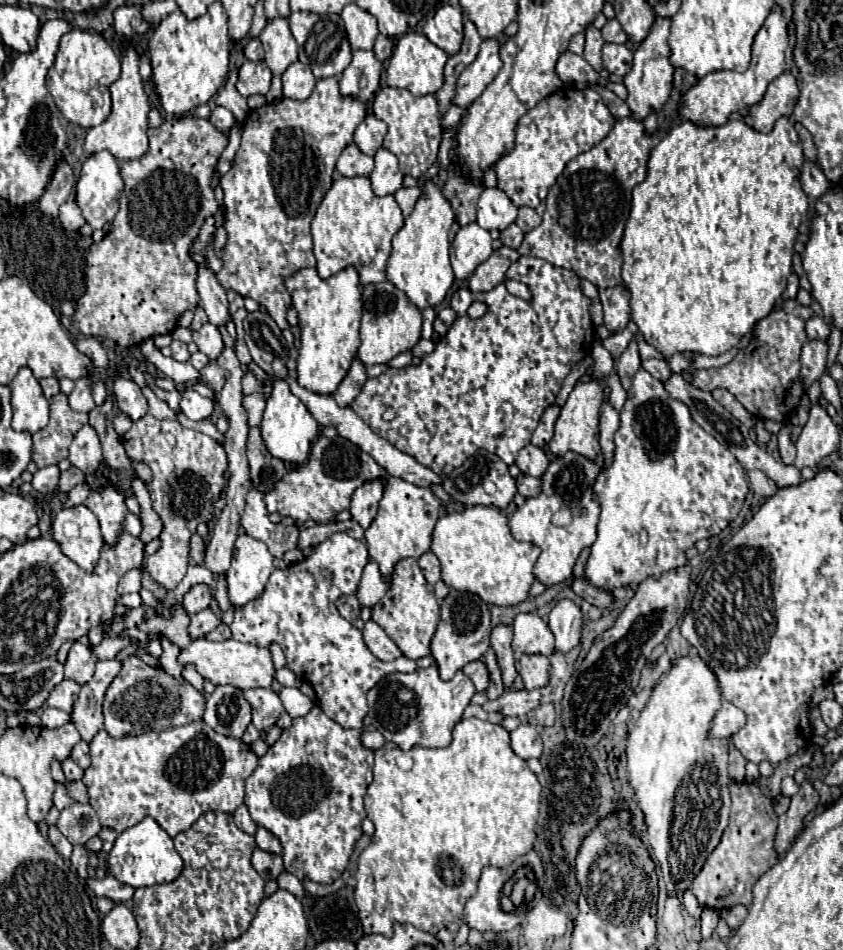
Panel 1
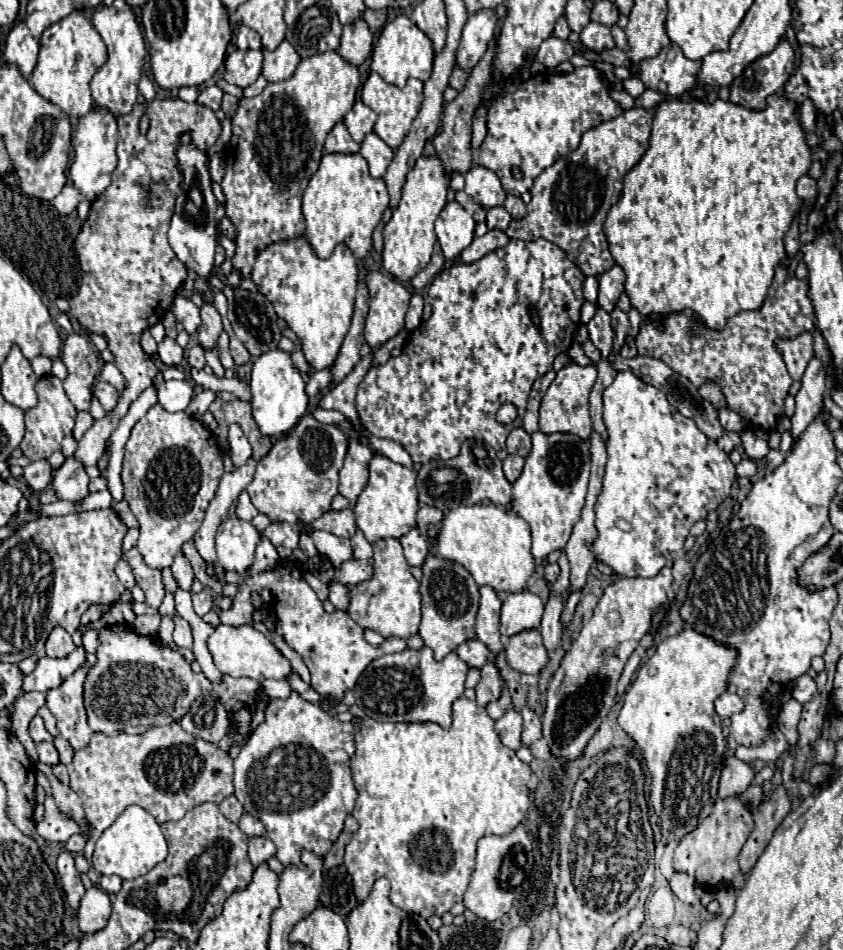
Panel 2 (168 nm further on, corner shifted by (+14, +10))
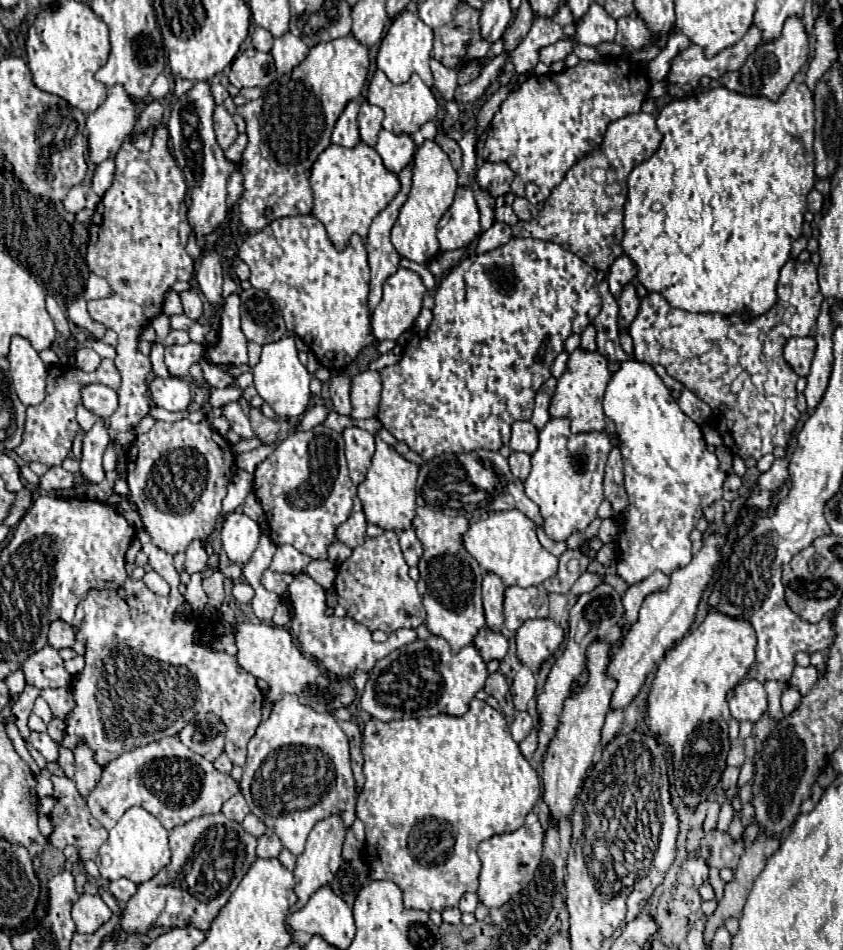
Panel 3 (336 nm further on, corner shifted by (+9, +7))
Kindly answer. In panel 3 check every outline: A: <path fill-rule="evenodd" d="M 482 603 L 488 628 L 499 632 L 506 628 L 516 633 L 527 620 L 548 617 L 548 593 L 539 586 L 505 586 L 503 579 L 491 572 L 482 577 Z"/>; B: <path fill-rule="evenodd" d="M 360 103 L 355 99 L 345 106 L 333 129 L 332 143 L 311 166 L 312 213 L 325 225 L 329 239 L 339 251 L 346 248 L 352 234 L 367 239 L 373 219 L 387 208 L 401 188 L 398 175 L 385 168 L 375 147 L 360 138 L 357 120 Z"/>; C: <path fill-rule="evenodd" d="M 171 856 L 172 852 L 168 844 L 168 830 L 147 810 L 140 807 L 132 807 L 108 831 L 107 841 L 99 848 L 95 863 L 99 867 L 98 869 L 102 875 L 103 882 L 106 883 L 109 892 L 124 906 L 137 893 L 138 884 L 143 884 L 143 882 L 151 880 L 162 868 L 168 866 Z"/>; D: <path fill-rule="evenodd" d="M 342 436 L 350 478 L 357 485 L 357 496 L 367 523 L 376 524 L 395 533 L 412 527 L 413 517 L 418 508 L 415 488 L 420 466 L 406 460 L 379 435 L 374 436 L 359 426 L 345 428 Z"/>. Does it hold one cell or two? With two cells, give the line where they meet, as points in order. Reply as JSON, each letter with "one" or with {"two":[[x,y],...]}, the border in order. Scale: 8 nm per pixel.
{"A":{"two":[[508,586],[504,590],[502,604],[503,625],[505,627]]},"B":{"two":[[362,141],[351,147],[332,143]]},"C":{"two":[[106,883],[117,877],[126,877],[137,885]]},"D":{"two":[[374,436],[375,448],[372,458],[364,477],[358,485]]}}

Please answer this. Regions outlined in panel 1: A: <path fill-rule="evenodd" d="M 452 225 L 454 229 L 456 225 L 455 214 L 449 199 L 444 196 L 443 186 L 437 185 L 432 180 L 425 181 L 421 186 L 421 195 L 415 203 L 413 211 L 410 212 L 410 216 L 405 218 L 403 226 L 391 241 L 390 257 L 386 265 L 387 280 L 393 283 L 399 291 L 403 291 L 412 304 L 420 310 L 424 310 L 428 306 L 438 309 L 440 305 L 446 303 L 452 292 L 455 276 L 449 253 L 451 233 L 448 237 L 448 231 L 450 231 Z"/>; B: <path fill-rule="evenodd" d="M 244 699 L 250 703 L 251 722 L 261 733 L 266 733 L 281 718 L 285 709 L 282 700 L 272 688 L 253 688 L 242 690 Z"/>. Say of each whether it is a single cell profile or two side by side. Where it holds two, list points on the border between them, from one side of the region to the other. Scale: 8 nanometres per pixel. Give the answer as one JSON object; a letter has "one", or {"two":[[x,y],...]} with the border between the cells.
{"A":"one","B":"one"}

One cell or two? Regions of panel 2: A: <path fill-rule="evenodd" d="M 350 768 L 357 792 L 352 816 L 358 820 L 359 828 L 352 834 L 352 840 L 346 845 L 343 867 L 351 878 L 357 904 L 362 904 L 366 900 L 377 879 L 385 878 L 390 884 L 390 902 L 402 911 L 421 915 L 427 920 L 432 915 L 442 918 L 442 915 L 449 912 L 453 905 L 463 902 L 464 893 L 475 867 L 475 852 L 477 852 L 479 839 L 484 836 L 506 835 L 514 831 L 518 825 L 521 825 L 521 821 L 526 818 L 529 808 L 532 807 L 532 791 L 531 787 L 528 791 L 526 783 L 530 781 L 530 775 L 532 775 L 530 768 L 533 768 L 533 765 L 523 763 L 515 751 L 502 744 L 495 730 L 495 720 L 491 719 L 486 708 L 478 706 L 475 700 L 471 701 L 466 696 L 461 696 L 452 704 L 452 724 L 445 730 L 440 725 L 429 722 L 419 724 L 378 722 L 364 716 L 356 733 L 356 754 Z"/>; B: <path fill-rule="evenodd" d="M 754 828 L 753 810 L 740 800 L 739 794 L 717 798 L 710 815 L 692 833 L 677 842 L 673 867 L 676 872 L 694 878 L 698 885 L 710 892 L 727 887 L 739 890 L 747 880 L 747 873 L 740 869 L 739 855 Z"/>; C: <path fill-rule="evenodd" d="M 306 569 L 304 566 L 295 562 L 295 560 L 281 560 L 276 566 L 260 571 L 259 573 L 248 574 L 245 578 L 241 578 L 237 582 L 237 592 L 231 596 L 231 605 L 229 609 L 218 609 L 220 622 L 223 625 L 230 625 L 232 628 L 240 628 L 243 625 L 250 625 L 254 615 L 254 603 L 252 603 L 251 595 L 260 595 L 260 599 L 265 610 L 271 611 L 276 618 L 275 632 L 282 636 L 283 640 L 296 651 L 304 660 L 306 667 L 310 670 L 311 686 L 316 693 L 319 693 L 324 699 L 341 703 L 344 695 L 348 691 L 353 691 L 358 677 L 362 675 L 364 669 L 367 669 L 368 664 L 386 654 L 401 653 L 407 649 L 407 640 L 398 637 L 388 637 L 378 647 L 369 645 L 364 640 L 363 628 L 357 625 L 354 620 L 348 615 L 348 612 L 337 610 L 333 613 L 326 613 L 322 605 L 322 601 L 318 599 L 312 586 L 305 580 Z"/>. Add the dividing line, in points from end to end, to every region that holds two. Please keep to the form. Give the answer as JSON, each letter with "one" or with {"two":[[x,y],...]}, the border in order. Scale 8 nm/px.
{"A":"one","B":"one","C":"one"}

